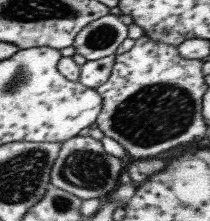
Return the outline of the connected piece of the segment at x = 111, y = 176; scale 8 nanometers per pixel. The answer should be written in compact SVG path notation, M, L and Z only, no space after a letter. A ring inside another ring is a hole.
M75 136L62 141L57 157L50 169L51 187L67 191L84 199L106 198L119 185L121 167L125 162L107 154L101 142L90 136Z

